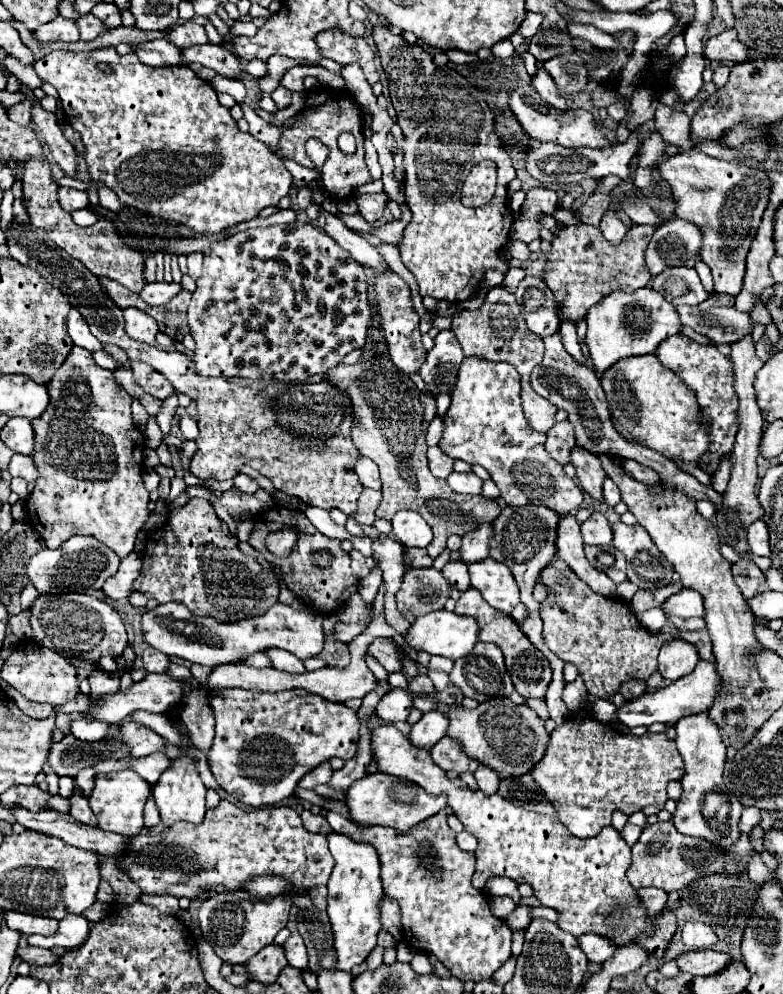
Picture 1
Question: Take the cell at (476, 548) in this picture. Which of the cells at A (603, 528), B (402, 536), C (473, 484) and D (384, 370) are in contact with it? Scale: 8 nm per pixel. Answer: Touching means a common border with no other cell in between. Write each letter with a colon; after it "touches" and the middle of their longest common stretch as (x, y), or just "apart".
A: apart
B: apart
C: apart
D: touches (476, 528)

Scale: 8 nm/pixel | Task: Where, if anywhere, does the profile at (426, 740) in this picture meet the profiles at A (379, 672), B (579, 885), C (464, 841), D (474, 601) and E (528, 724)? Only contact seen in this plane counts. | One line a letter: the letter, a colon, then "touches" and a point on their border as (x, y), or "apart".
A: apart
B: touches (415, 747)
C: apart
D: apart
E: touches (445, 717)

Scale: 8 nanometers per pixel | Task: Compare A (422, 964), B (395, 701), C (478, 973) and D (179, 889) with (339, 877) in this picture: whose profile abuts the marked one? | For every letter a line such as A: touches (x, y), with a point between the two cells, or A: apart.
A: apart
B: apart
C: touches (374, 850)
D: touches (333, 859)

